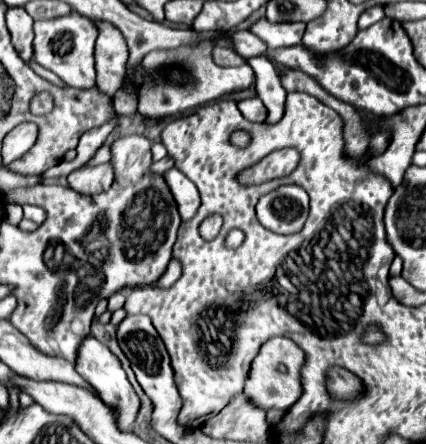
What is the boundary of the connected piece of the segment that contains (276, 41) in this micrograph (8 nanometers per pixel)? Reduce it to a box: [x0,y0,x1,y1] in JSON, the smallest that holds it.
[252,20,306,48]

